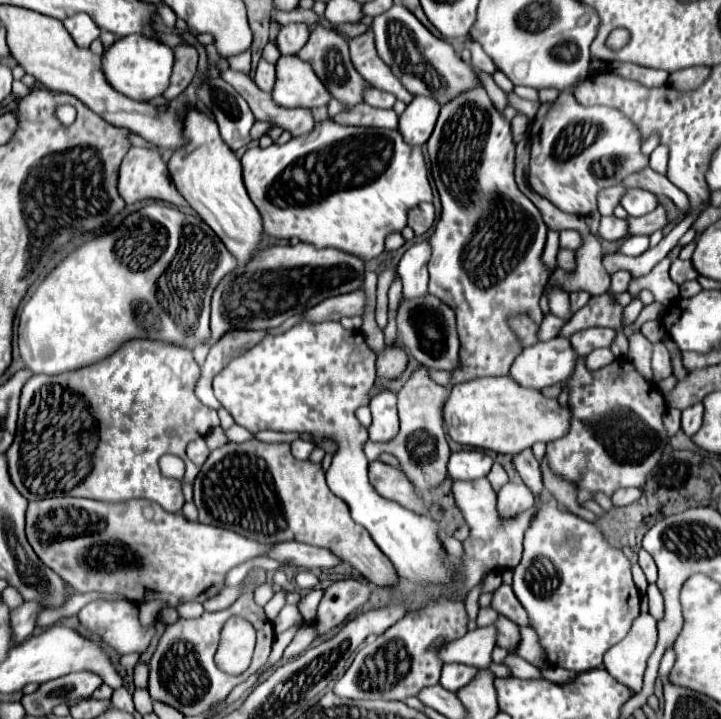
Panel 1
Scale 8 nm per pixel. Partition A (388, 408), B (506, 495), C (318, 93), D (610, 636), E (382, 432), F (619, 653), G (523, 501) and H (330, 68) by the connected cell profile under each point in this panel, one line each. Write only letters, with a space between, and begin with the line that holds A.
A E
B G
C
D
F
H

